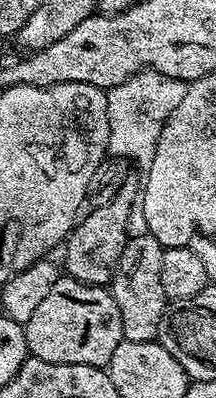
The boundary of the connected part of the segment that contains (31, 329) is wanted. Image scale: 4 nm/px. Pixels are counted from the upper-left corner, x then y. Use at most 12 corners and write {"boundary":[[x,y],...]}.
{"boundary":[[69,275],[24,328],[29,356],[106,367],[124,339],[109,288]]}

